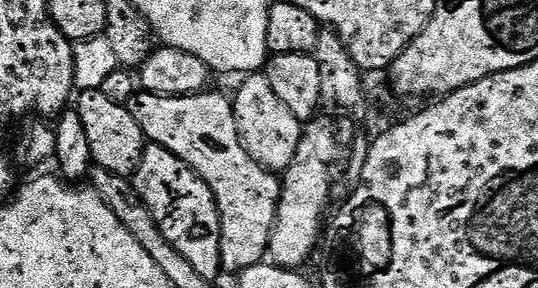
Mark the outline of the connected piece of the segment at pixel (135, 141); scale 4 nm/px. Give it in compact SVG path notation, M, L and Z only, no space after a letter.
M102 89L81 90L76 97L76 108L88 135L88 147L92 147L93 164L121 177L133 178L148 142L136 119L132 119L129 108L123 102L121 105L113 101Z

